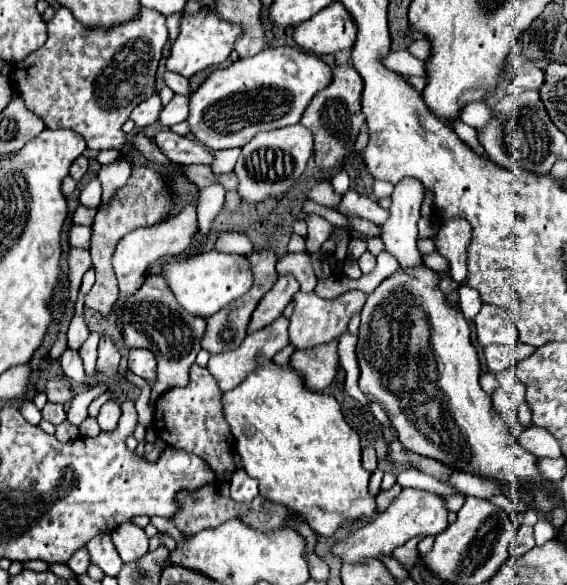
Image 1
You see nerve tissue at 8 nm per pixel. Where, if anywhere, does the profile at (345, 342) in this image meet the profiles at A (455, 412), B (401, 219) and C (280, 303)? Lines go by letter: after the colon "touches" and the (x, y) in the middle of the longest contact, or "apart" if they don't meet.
A: touches (359, 371)
B: apart
C: apart

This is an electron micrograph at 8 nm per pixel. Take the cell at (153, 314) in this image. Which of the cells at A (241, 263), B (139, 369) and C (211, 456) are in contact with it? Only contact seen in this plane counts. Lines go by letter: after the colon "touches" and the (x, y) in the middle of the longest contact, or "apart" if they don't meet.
A: touches (177, 302)
B: touches (154, 358)
C: touches (176, 386)

